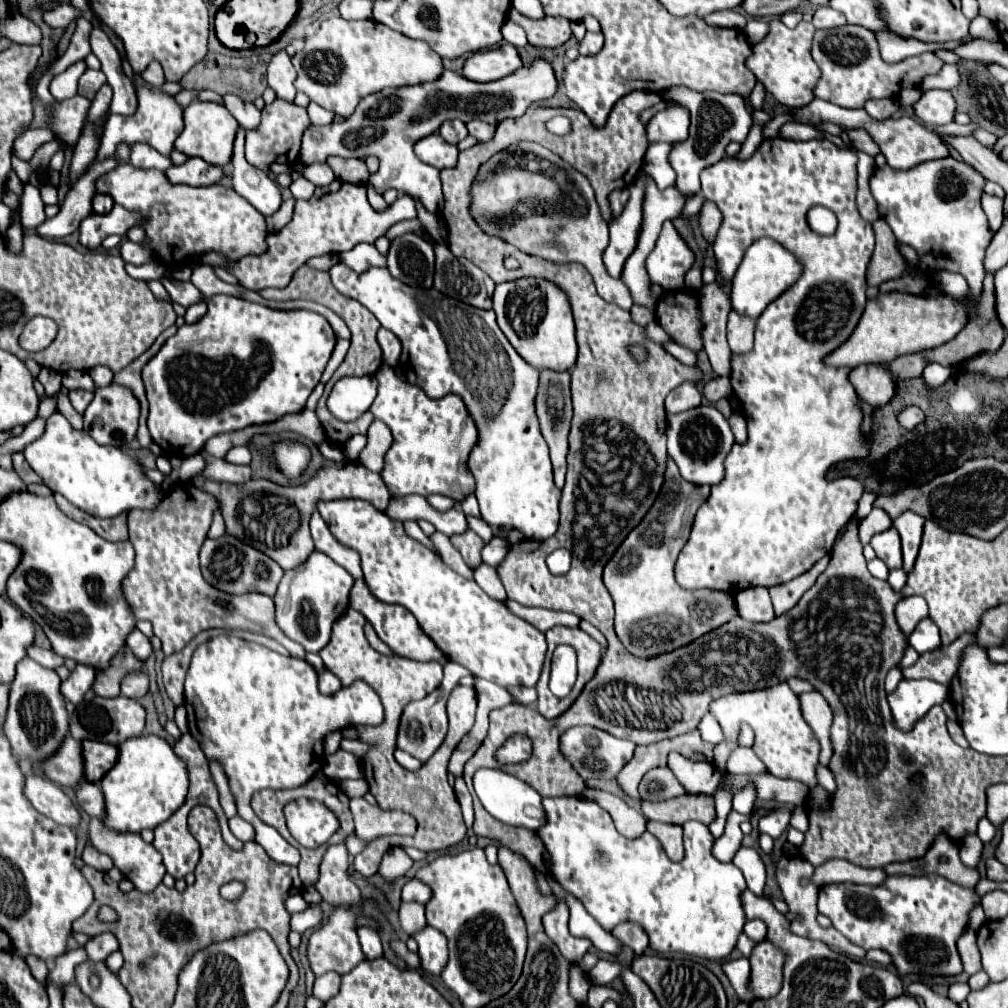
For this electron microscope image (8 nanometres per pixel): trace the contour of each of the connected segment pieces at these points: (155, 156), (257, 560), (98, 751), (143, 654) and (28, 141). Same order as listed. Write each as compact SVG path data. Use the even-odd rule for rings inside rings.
M136 143L132 147L132 155L130 155L130 163L138 169L160 169L166 171L168 167L172 167L172 159L166 155L160 155L156 149L152 149L150 145L144 143Z
M222 535L220 539L206 539L200 551L200 565L202 565L202 575L212 583L216 589L226 591L226 593L264 593L264 595L274 595L276 587L284 575L284 569L268 559L262 551L256 551L254 547L246 547L240 543L240 539L232 535Z
M84 739L82 749L84 749L86 779L92 781L92 783L100 781L102 775L106 775L106 771L116 763L118 747L112 747L108 743L100 743L100 741Z
M134 629L134 631L130 633L130 637L128 637L128 647L130 647L130 651L134 653L134 657L140 659L140 661L146 661L146 659L152 655L152 651L154 651L150 637L146 637L144 633L140 633L138 629Z
M49 127L28 129L15 140L13 154L21 160L30 161L36 149L54 139L56 137Z

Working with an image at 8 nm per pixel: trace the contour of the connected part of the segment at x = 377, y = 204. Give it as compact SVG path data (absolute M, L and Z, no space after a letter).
M366 183L366 189L368 189L368 201L370 201L370 205L374 209L380 209L382 211L386 207L386 201L382 199L382 195L376 191L376 187L372 183Z

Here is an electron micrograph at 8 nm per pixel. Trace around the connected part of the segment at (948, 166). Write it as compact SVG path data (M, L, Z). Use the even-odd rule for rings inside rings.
M952 157L926 161L908 171L896 171L884 165L876 169L870 179L880 219L892 227L900 243L914 247L922 255L918 269L928 277L940 269L964 275L970 285L970 297L976 303L980 303L982 295L984 255L994 237L980 207L982 187L984 177L978 175L978 171L972 171L970 165L958 163Z

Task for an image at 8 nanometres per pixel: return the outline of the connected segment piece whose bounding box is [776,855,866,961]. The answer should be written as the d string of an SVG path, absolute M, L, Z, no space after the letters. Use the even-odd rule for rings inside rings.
M798 855L798 857L782 857L782 859L778 861L778 865L776 865L776 881L778 881L778 887L780 887L780 891L782 891L782 897L784 897L786 905L788 905L788 909L800 917L800 919L796 919L796 921L790 923L790 931L792 931L794 935L800 935L800 937L808 937L808 939L822 941L822 943L826 943L828 947L832 947L832 951L842 953L842 955L848 955L850 959L862 961L864 955L866 955L864 949L860 949L858 945L852 945L842 933L838 933L838 931L828 931L828 929L824 929L824 927L818 925L818 921L816 921L816 915L818 915L816 899L818 899L818 891L820 891L820 889L814 885L814 881L810 881L812 873L814 873L814 867L812 867L806 859L802 859L800 855Z

